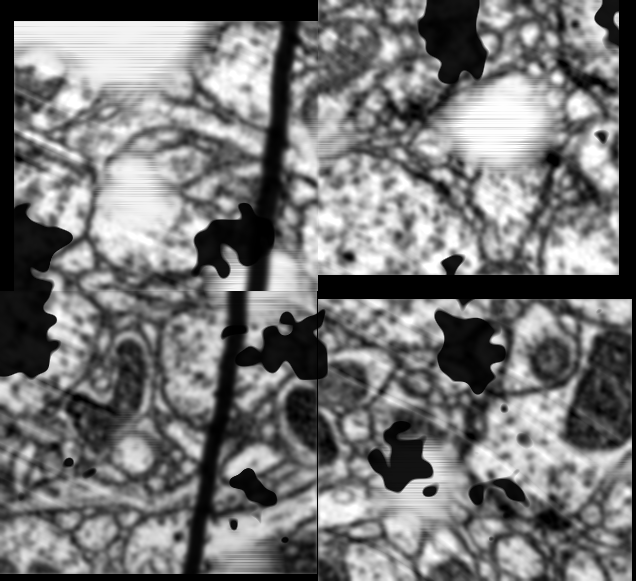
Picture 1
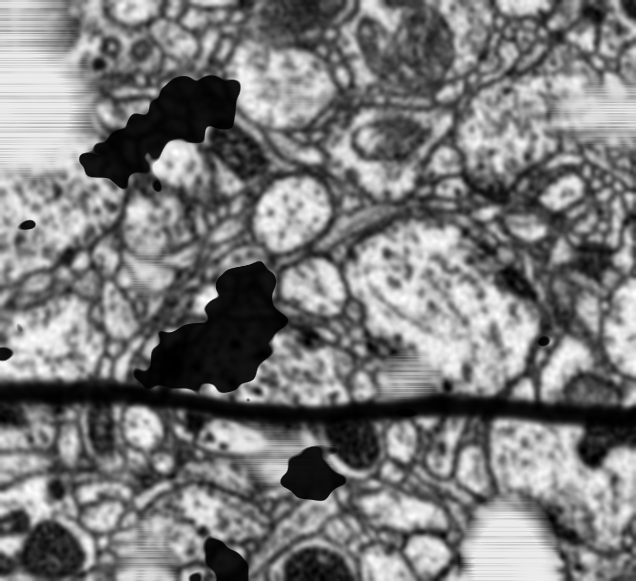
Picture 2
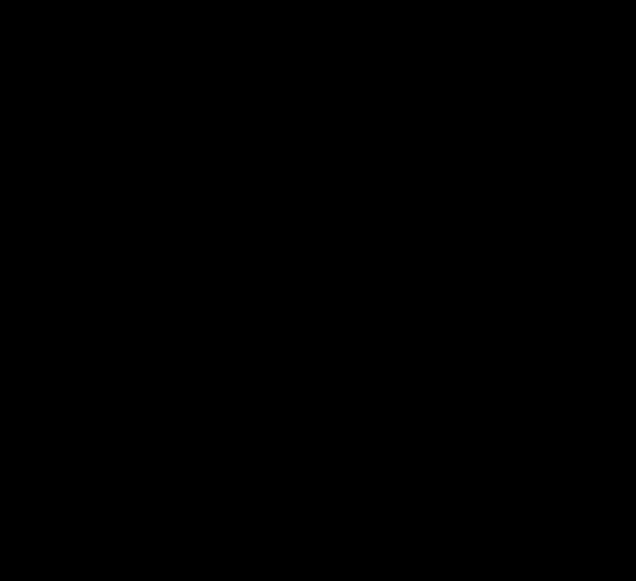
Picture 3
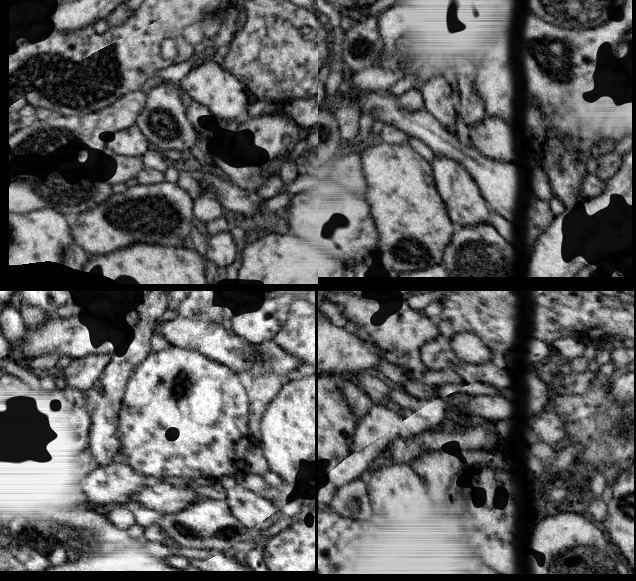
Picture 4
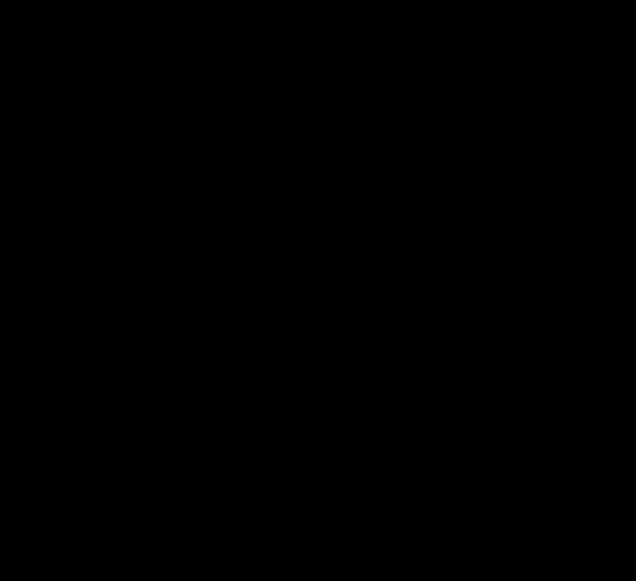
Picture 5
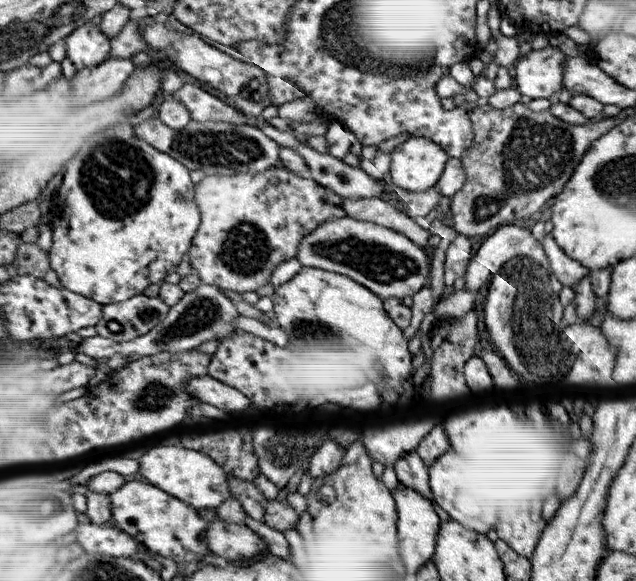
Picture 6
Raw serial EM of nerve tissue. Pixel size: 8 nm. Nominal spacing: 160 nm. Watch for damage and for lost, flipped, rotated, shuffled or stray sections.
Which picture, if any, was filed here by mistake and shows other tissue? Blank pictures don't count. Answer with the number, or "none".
none

